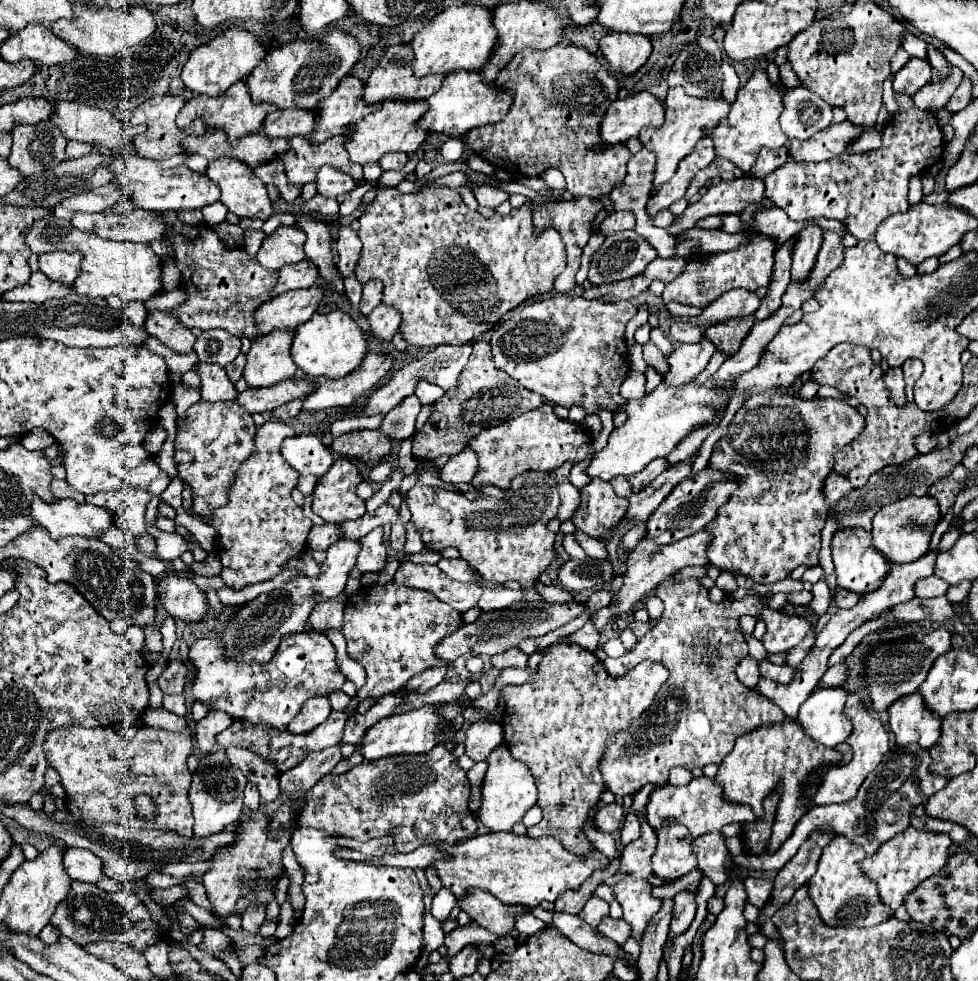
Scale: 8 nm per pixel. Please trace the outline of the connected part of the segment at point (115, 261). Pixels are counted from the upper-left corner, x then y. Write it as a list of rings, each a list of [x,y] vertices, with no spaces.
[[[53,213],[41,217],[25,231],[25,243],[35,255],[47,251],[79,251],[83,255],[79,277],[73,283],[75,293],[87,297],[119,295],[123,301],[147,301],[161,291],[161,259],[145,243],[101,239],[95,233],[81,231],[67,219],[57,219]]]

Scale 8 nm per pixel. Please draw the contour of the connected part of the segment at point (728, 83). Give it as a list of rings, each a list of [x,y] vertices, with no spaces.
[[[729,63],[721,65],[721,73],[723,73],[723,99],[733,103],[735,95],[739,91],[739,77],[737,77],[735,69],[729,67]]]

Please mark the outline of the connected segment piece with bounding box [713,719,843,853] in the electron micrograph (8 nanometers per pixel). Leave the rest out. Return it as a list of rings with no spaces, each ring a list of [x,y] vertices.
[[[785,721],[785,725],[765,725],[753,733],[745,733],[737,739],[733,751],[719,765],[715,783],[723,787],[723,799],[739,805],[749,805],[757,817],[763,815],[763,799],[775,793],[781,785],[781,799],[775,813],[775,823],[771,837],[767,841],[767,853],[775,853],[787,839],[799,817],[807,813],[817,793],[819,781],[813,781],[813,773],[823,767],[833,767],[841,763],[841,753],[835,749],[825,749],[823,745],[813,745],[797,721]]]

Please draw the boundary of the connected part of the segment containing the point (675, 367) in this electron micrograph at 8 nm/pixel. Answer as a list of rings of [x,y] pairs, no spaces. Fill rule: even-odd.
[[[705,337],[699,343],[679,345],[667,359],[671,363],[671,371],[665,381],[673,385],[683,385],[693,381],[707,367],[713,353],[715,353],[715,345]]]

